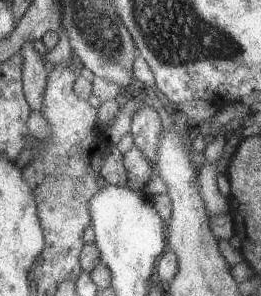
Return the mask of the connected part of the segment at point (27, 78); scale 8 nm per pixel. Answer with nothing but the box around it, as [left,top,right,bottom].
[19,41,47,112]

